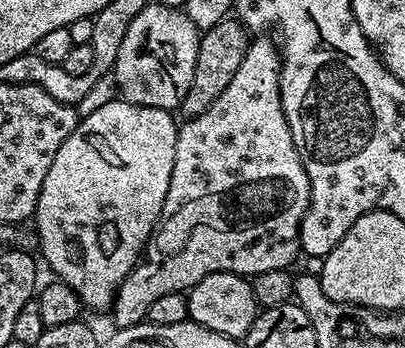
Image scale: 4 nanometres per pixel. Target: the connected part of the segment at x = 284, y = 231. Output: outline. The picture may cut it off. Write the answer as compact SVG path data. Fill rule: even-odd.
M267 36L252 37L245 52L245 60L241 60L241 68L237 68L237 73L233 75L233 80L229 80L225 92L221 92L221 96L217 96L217 100L213 100L213 104L209 104L209 108L205 112L201 112L196 118L186 119L180 125L177 132L177 156L173 156L173 176L169 176L169 192L165 192L165 204L159 217L159 225L155 227L155 233L151 241L147 243L141 261L119 286L119 291L115 294L115 301L109 311L110 317L115 317L114 325L116 327L139 325L146 319L149 308L153 308L153 303L161 300L161 296L186 292L213 272L228 270L234 274L254 276L261 272L286 270L292 265L290 262L295 257L297 257L296 259L300 257L299 226L309 208L311 185L309 176L305 172L305 164L301 164L301 156L295 150L293 132L289 128L287 117L283 111L281 84L279 83L279 73L282 70L283 60L280 47L276 43L274 46Z

